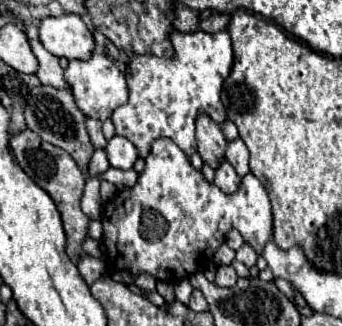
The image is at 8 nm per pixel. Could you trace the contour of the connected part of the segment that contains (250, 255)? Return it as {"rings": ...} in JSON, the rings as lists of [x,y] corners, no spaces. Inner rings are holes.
{"rings":[[[243,244],[239,250],[237,250],[237,260],[243,262],[247,268],[251,268],[257,260],[257,252],[249,246],[249,244]]]}

